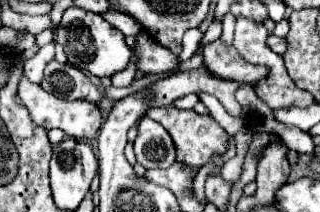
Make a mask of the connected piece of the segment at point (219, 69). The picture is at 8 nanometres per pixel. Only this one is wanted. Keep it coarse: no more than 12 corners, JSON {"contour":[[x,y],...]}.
{"contour":[[223,40],[205,46],[205,64],[215,76],[257,84],[267,66],[249,64]]}

